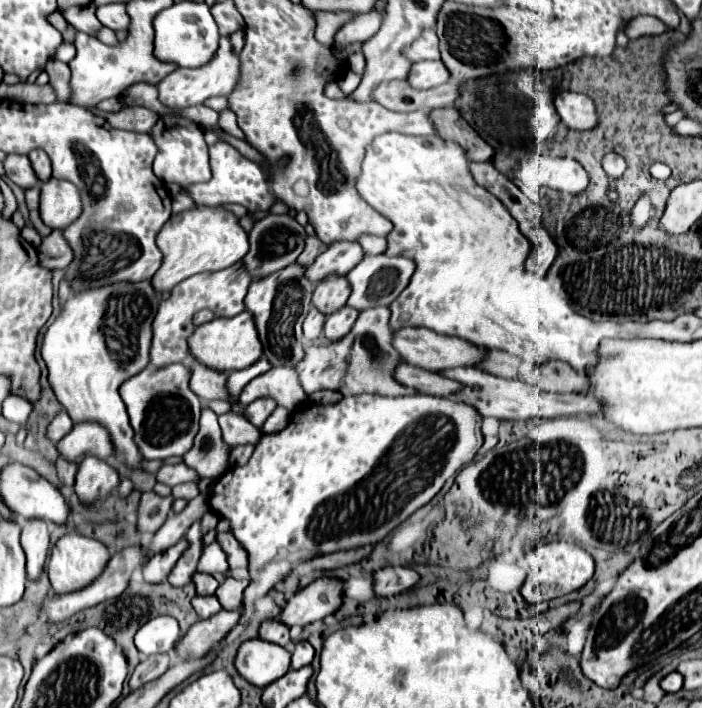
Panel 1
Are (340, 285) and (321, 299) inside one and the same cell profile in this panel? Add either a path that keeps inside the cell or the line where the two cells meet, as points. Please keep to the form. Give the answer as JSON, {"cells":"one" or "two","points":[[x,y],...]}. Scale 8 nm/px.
{"cells":"one","points":[[326,289]]}

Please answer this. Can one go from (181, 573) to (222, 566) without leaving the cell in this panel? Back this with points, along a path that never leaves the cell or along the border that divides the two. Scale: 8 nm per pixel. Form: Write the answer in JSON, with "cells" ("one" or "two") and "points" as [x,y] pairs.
{"cells":"two","points":[[197,571],[198,560],[202,555],[203,545],[205,543]]}

